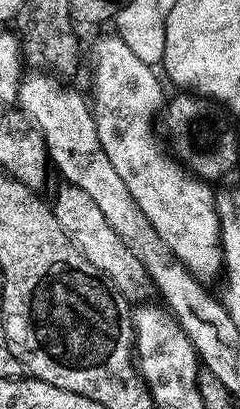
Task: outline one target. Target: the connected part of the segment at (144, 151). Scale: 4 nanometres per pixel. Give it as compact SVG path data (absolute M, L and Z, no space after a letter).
M117 36L97 39L91 46L92 94L89 94L97 137L114 171L121 176L172 256L198 280L215 278L218 274L220 277L224 264L223 244L219 241L221 219L215 207L217 194L207 187L210 185L204 179L192 176L182 165L159 154L151 131L151 121L154 118L156 121L165 106L164 83L161 78L159 83L158 77L156 67L145 64Z

